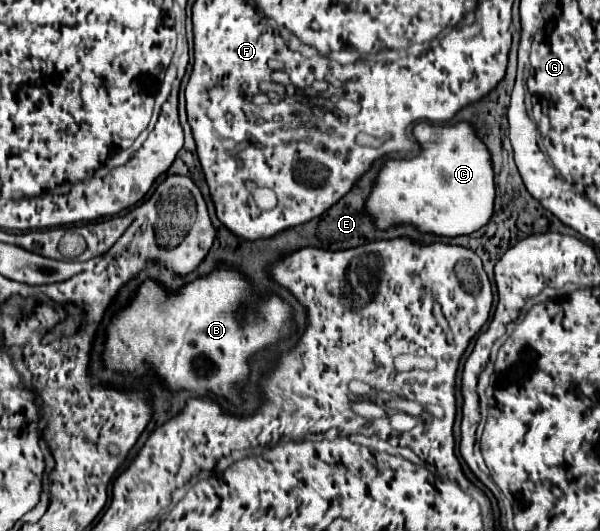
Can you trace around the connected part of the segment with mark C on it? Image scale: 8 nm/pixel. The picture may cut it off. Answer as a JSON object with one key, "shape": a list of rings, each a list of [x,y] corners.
{"shape":[[[427,122],[415,126],[415,138],[421,142],[421,154],[409,160],[387,160],[379,172],[373,192],[367,198],[367,212],[375,218],[377,228],[387,230],[393,224],[415,224],[421,232],[433,232],[439,236],[461,236],[471,234],[485,226],[493,214],[495,184],[491,158],[485,144],[475,136],[467,122],[455,126],[435,128]]]}

